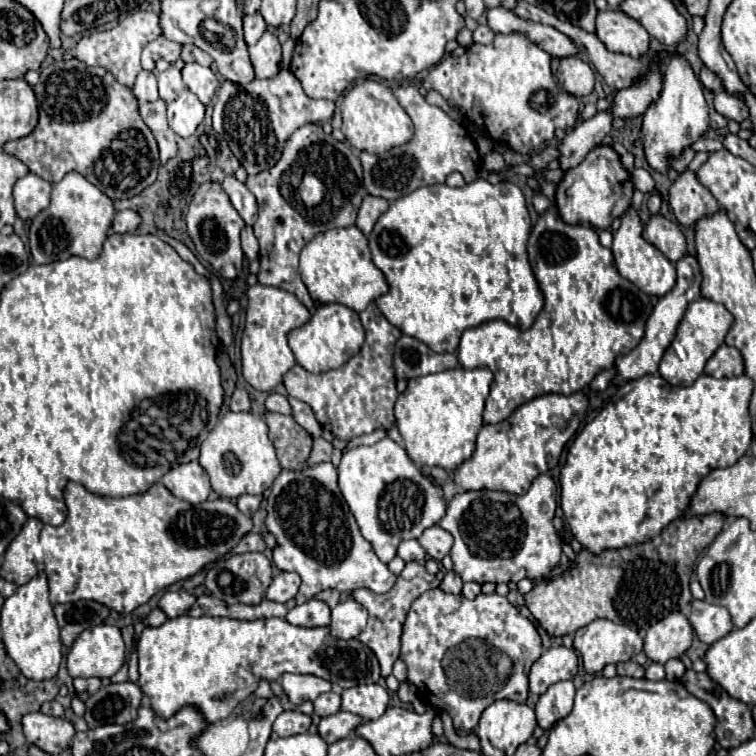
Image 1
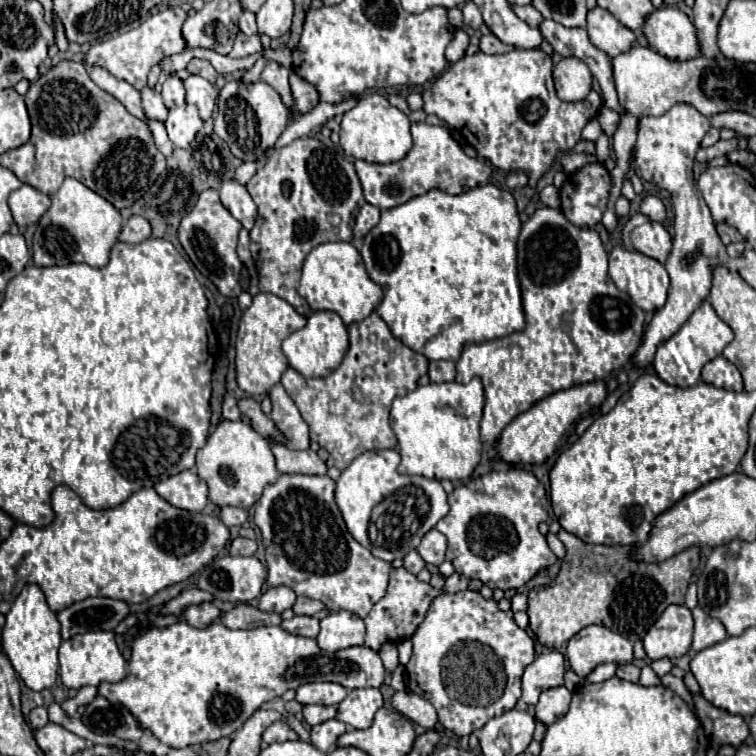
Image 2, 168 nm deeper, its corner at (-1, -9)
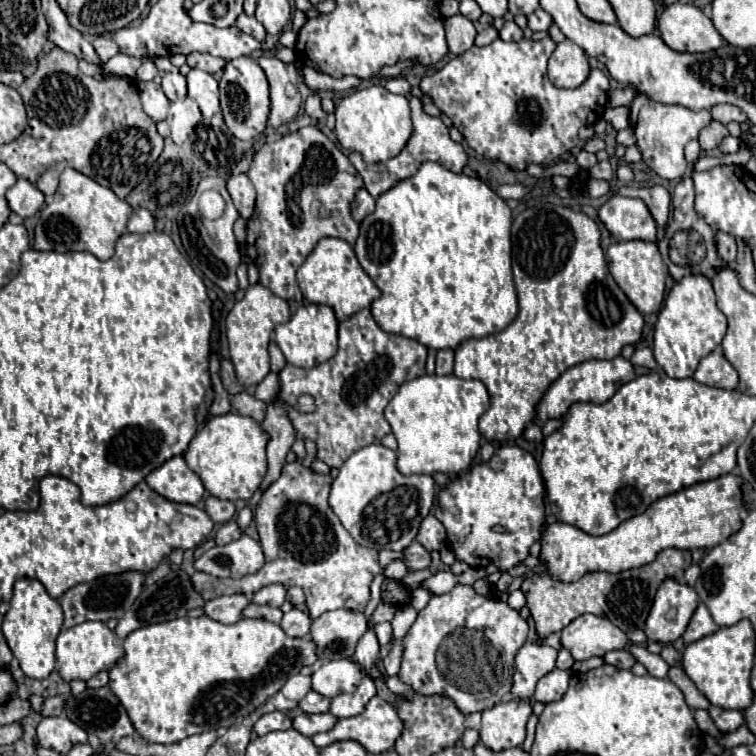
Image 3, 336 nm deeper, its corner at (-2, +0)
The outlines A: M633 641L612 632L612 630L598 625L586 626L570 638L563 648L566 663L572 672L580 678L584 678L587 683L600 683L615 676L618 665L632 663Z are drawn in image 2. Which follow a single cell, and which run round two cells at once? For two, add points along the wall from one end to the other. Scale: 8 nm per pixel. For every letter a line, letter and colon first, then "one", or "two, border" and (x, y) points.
A: two, border (619, 664), (613, 661), (600, 663), (585, 679)

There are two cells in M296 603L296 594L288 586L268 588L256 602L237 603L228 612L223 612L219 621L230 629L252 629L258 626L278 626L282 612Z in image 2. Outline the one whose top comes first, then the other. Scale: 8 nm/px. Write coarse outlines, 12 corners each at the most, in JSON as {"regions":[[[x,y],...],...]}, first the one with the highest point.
{"regions":[[[288,586],[268,588],[256,599],[262,612],[282,615],[296,603]],[[237,603],[219,621],[230,629],[278,626],[283,619]]]}

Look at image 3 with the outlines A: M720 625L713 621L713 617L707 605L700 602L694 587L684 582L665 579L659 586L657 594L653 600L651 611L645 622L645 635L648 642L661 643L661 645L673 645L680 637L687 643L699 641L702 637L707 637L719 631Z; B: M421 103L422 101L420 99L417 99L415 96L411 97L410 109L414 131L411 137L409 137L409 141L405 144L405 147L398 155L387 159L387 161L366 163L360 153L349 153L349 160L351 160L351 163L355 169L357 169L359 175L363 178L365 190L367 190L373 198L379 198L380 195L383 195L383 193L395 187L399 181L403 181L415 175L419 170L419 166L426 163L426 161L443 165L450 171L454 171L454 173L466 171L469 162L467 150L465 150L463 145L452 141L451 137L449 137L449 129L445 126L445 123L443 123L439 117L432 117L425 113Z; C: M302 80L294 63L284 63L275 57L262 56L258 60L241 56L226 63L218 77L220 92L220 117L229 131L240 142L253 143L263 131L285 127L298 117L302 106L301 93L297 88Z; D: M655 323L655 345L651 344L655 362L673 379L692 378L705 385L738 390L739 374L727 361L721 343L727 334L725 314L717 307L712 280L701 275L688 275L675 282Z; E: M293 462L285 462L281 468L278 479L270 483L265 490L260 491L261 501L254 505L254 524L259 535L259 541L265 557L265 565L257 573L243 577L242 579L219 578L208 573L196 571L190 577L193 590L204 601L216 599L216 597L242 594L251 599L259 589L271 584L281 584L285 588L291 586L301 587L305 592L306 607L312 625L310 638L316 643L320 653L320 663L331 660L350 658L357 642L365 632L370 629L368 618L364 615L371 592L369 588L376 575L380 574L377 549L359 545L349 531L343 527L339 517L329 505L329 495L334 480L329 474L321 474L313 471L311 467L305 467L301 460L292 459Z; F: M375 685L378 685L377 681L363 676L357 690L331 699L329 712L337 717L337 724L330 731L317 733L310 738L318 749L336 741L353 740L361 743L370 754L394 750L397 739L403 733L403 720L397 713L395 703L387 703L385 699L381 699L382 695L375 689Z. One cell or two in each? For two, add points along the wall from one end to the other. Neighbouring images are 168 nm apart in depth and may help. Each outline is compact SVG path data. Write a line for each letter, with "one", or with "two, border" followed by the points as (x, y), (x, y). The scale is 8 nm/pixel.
A: two, border (699, 601), (690, 619), (682, 637)
B: one
C: two, border (257, 60), (257, 64), (268, 80), (270, 111), (267, 127), (269, 129)
D: two, border (719, 346), (713, 348), (698, 363), (692, 378)
E: two, border (362, 612), (350, 608), (334, 608), (325, 610), (312, 620)
F: two, border (379, 694), (375, 695), (359, 714), (337, 720)

